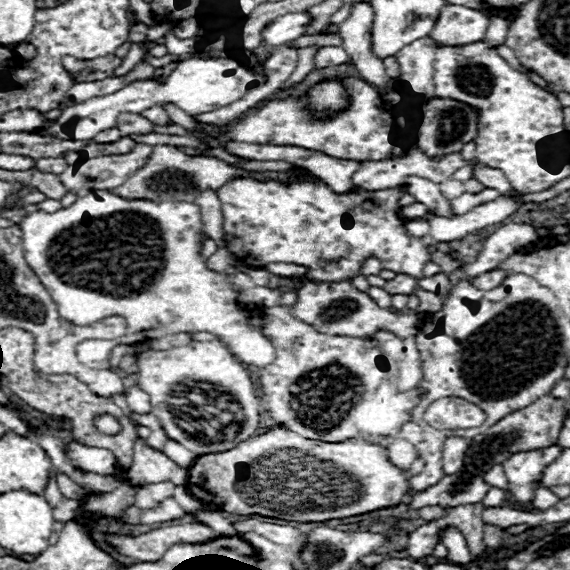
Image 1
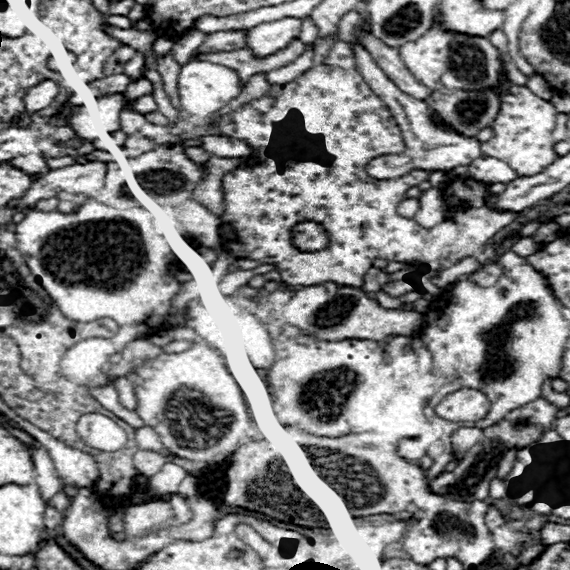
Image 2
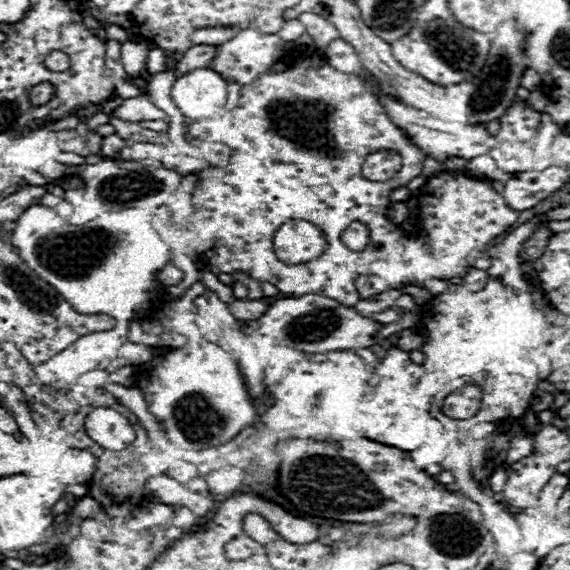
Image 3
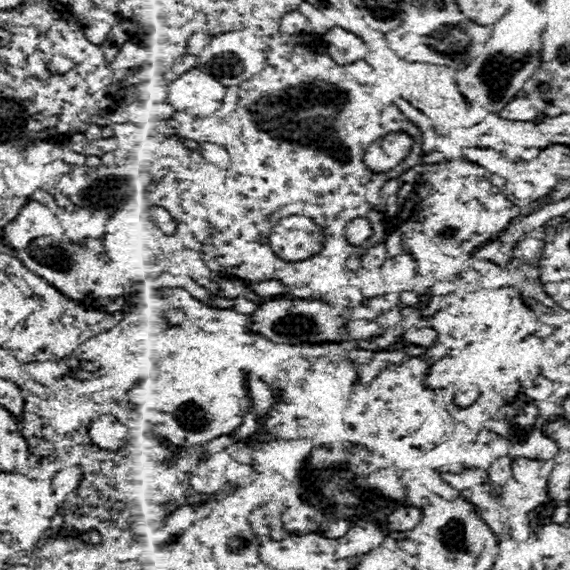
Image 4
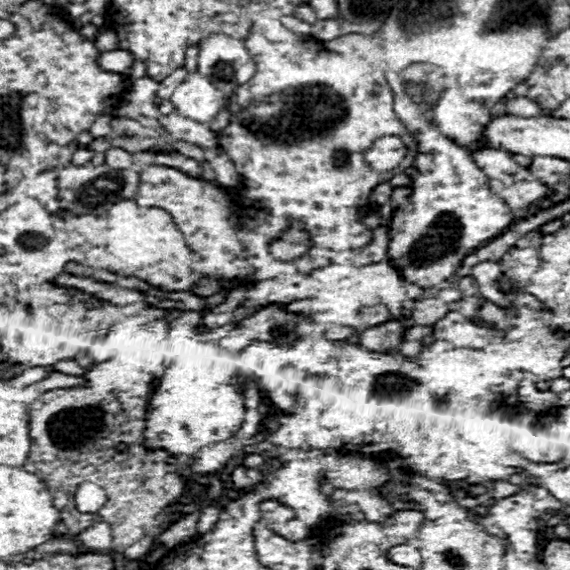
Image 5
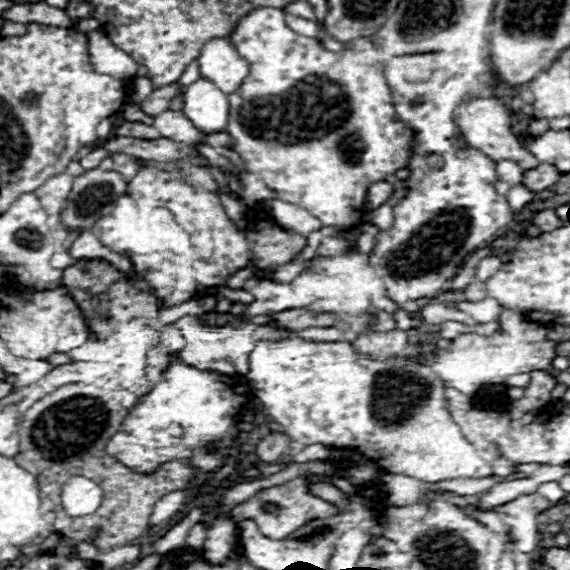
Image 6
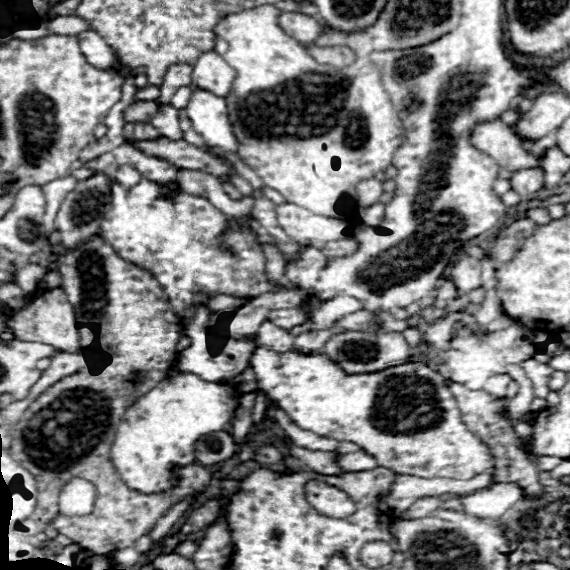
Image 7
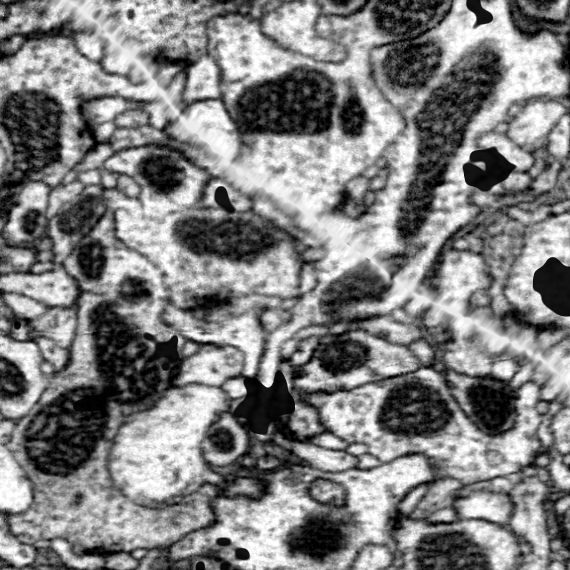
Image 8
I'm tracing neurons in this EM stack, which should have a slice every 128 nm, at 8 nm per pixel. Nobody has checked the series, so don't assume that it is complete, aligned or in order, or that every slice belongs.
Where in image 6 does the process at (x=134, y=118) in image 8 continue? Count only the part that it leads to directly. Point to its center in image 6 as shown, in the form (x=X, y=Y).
(x=157, y=103)

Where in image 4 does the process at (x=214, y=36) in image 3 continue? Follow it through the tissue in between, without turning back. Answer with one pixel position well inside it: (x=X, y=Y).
(x=199, y=43)

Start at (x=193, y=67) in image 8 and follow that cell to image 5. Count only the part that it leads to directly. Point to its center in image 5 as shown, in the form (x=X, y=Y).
(x=228, y=62)

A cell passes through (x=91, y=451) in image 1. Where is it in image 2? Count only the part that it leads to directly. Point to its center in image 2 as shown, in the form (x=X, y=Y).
(x=77, y=469)

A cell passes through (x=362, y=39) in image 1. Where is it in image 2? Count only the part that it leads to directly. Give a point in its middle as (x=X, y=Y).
(x=429, y=148)

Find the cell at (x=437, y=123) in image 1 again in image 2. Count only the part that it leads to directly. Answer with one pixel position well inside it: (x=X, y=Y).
(x=466, y=113)

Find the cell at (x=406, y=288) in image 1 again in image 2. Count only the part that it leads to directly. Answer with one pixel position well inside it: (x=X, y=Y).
(x=395, y=289)

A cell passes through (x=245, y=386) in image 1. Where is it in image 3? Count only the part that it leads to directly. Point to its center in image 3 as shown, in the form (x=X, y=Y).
(x=200, y=368)

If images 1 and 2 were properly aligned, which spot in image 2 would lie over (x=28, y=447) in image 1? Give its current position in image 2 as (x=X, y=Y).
(x=20, y=452)

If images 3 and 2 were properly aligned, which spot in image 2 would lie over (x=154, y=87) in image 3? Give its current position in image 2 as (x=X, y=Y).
(x=159, y=84)

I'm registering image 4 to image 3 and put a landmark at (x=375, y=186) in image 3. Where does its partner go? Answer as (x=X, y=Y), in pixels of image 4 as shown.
(x=375, y=183)

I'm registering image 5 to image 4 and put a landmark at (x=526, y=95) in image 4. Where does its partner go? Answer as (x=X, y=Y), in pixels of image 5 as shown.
(x=522, y=97)

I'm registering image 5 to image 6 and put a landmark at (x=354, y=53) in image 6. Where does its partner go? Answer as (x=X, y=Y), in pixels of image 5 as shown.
(x=350, y=52)

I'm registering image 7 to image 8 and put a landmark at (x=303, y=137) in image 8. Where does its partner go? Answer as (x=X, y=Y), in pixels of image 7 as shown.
(x=306, y=139)

